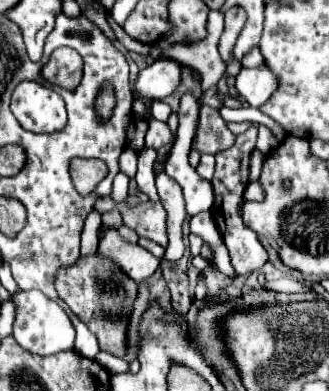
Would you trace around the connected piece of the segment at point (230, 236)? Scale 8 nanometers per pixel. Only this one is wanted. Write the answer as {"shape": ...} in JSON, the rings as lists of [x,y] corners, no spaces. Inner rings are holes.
{"shape":[[[251,127],[243,135],[237,137],[233,147],[225,149],[223,153],[215,153],[215,175],[211,179],[211,185],[215,189],[215,203],[213,203],[211,211],[215,215],[215,223],[221,231],[221,237],[225,241],[227,249],[229,249],[231,265],[233,265],[237,277],[259,271],[267,261],[267,251],[259,243],[257,233],[253,233],[251,229],[245,229],[245,225],[241,221],[241,215],[239,215],[239,205],[243,201],[243,191],[249,183],[249,157],[251,157],[251,151],[255,149],[255,139],[257,139],[257,127]]]}

